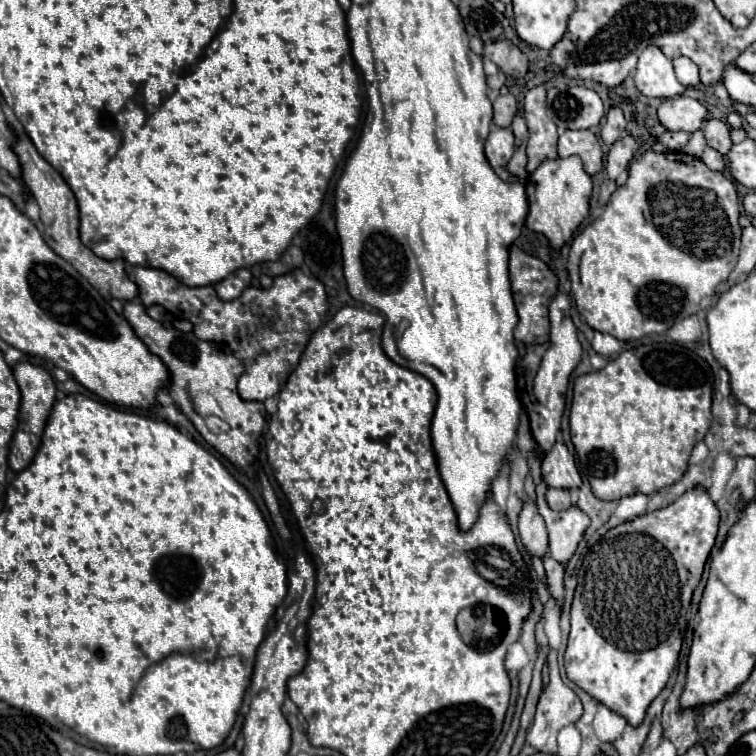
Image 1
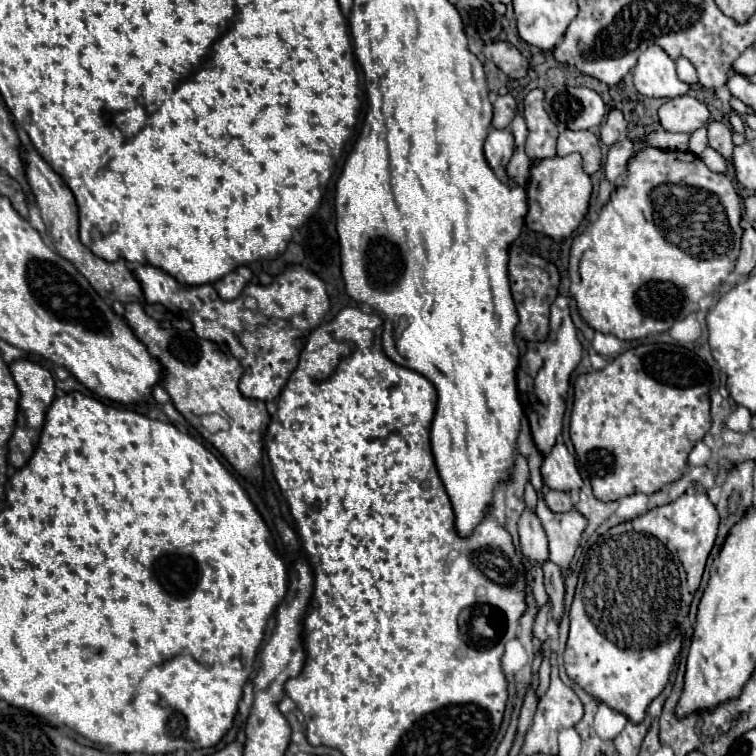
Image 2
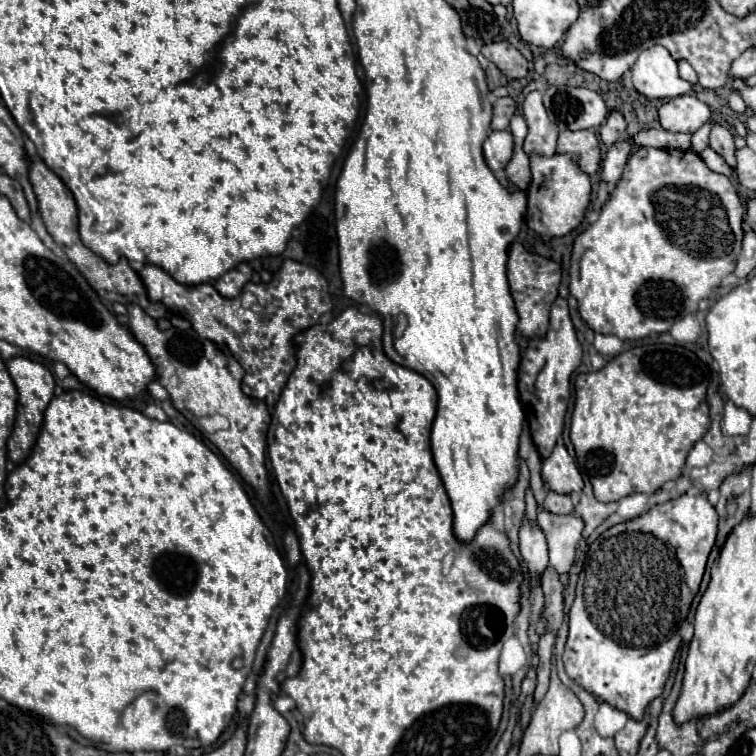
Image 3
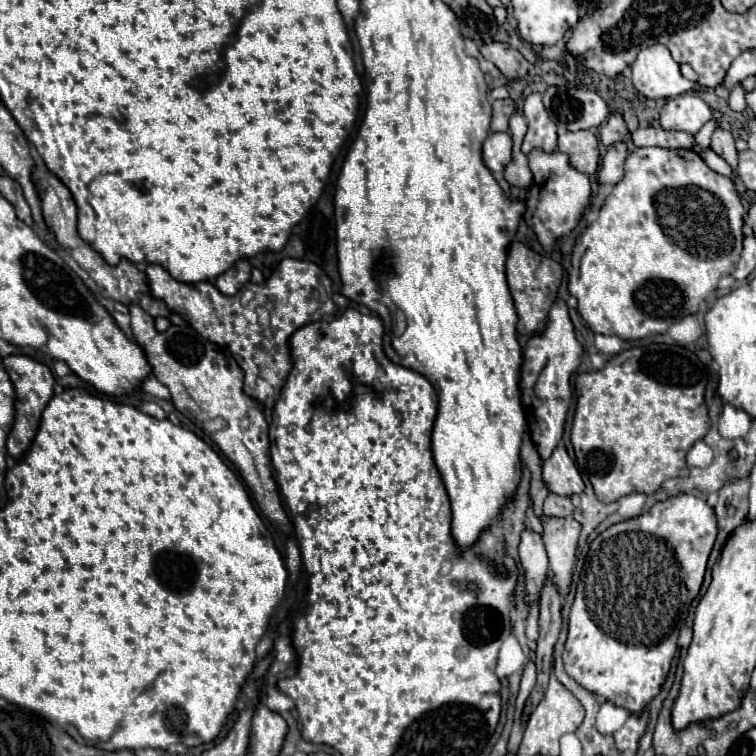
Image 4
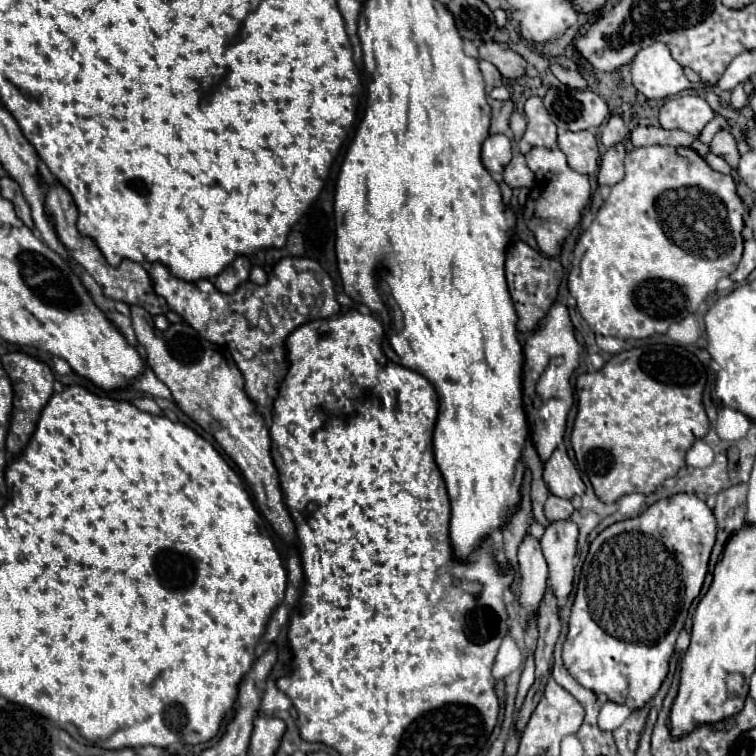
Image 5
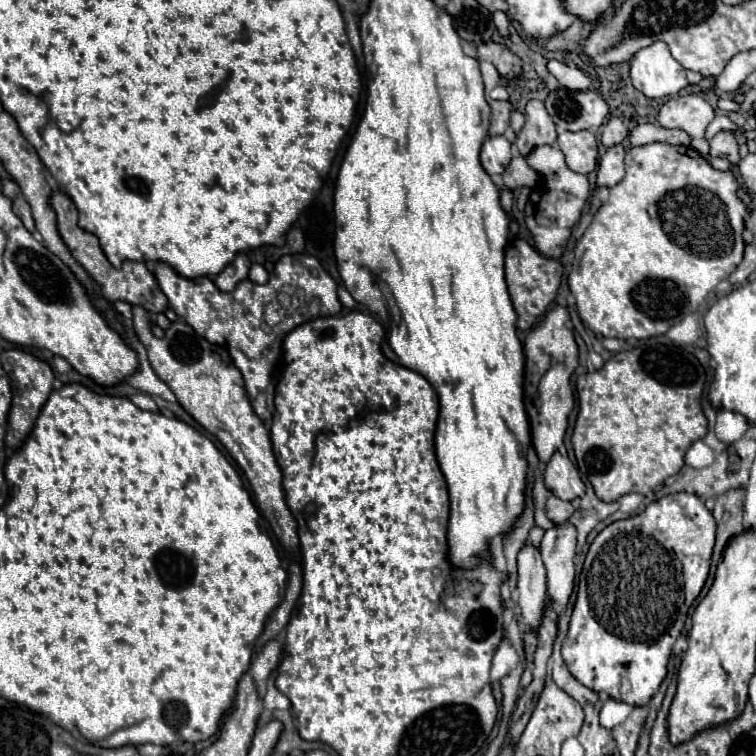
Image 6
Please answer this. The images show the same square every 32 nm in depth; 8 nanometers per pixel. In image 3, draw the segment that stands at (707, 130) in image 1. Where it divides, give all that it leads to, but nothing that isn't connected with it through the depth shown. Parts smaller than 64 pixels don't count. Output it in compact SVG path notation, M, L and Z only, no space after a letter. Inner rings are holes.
M712 122L712 130L710 130L710 148L716 150L732 168L736 166L736 158L734 158L734 138L730 134L728 128Z

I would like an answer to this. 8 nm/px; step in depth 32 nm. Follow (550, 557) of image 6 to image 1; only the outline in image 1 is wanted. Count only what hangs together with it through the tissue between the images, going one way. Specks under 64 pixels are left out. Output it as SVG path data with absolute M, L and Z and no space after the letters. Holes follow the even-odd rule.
M545 482L536 486L536 502L537 506L540 506L540 514L546 520L548 538L550 538L550 554L554 556L554 560L566 564L576 552L578 542L582 540L586 528L590 526L590 518L578 506L570 506L560 512L550 510L545 500L547 488Z

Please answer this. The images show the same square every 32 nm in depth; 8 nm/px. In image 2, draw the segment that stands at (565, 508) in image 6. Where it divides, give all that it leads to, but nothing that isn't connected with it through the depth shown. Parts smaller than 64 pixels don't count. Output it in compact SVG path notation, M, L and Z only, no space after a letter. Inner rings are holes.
M546 490L544 500L546 500L546 504L548 504L548 508L550 508L552 512L568 512L568 510L572 510L572 508L574 508L568 492L560 492L560 490Z

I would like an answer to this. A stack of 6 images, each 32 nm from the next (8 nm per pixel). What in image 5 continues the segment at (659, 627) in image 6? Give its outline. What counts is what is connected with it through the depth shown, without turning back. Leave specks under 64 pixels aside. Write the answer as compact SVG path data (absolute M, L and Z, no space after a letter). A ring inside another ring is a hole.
M692 494L662 498L640 516L616 522L598 538L594 538L586 556L586 568L582 568L580 574L576 600L570 614L570 630L562 650L568 674L594 694L604 694L610 702L624 704L630 710L644 708L650 698L656 696L668 674L678 632L684 628L678 618L684 614L686 604L690 606L700 594L714 542L716 518L706 502Z

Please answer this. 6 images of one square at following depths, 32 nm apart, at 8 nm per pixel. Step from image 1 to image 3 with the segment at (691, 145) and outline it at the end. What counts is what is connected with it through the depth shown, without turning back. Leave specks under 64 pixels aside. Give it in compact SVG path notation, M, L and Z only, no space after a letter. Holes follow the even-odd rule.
M710 122L708 124L704 124L700 130L696 130L694 134L692 134L692 146L690 146L690 150L692 152L696 152L696 154L700 154L706 146L708 146L708 134L710 134Z

